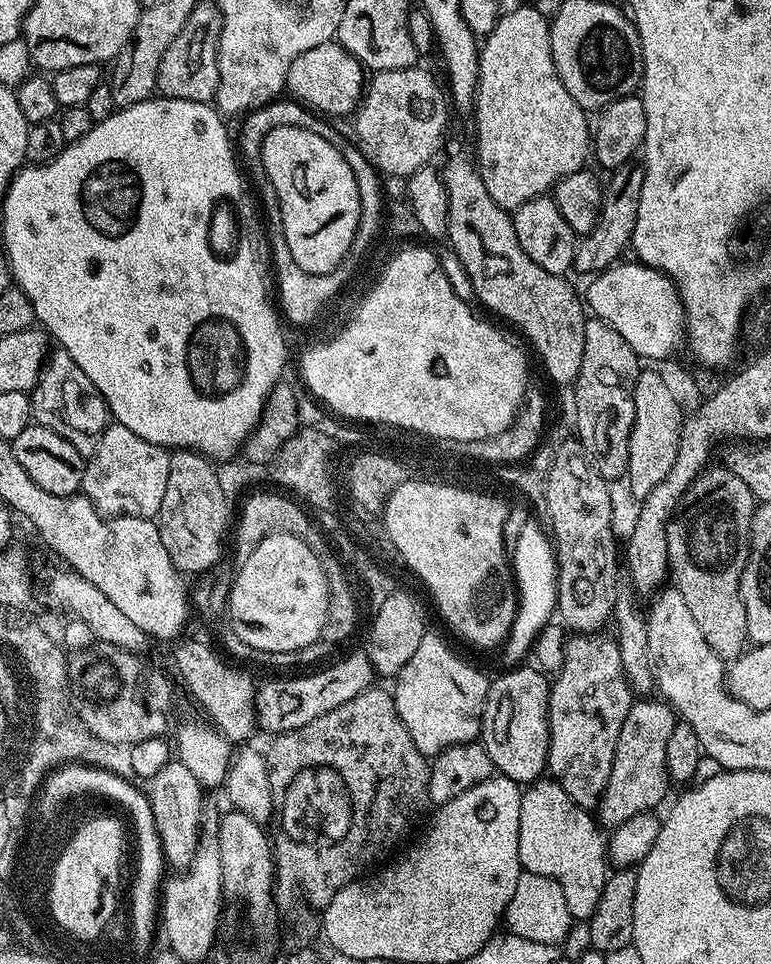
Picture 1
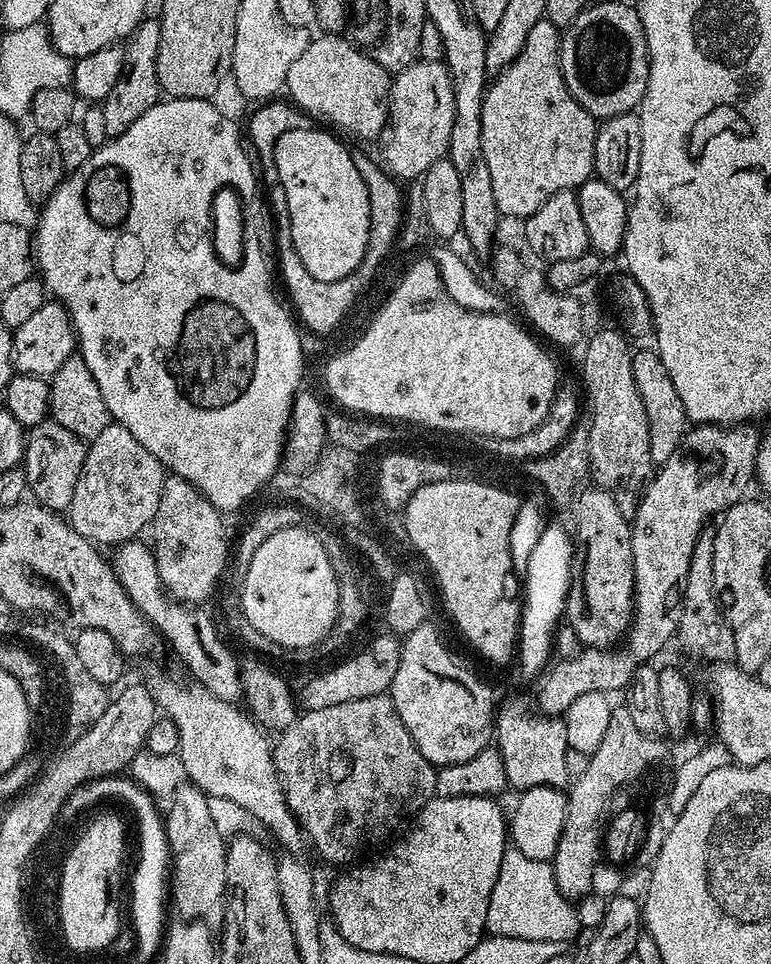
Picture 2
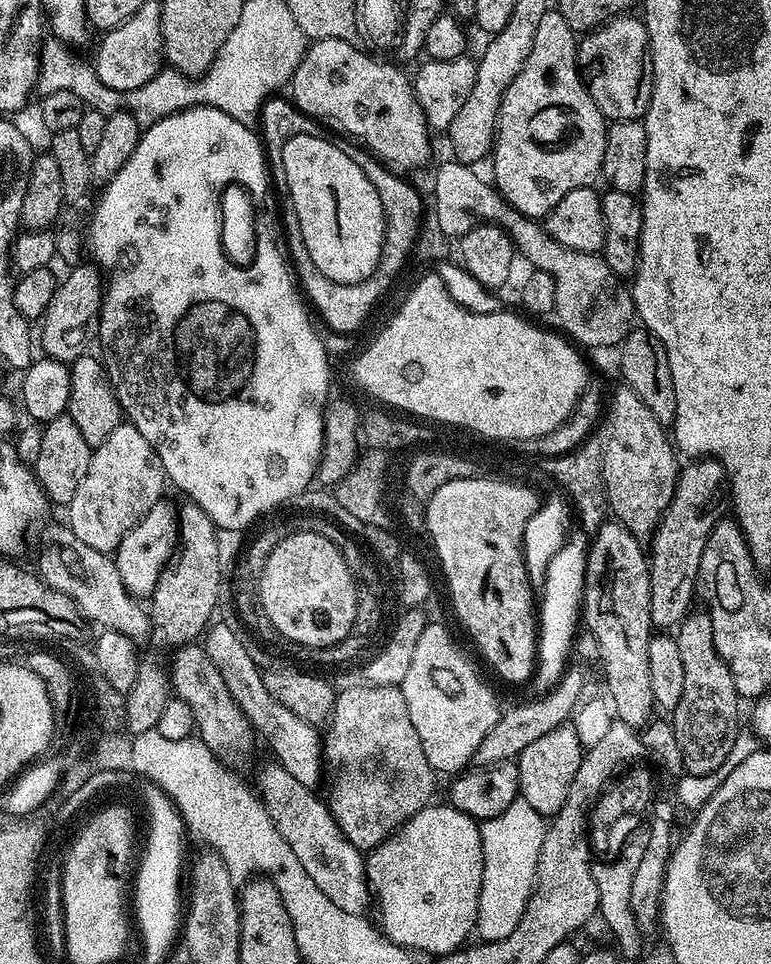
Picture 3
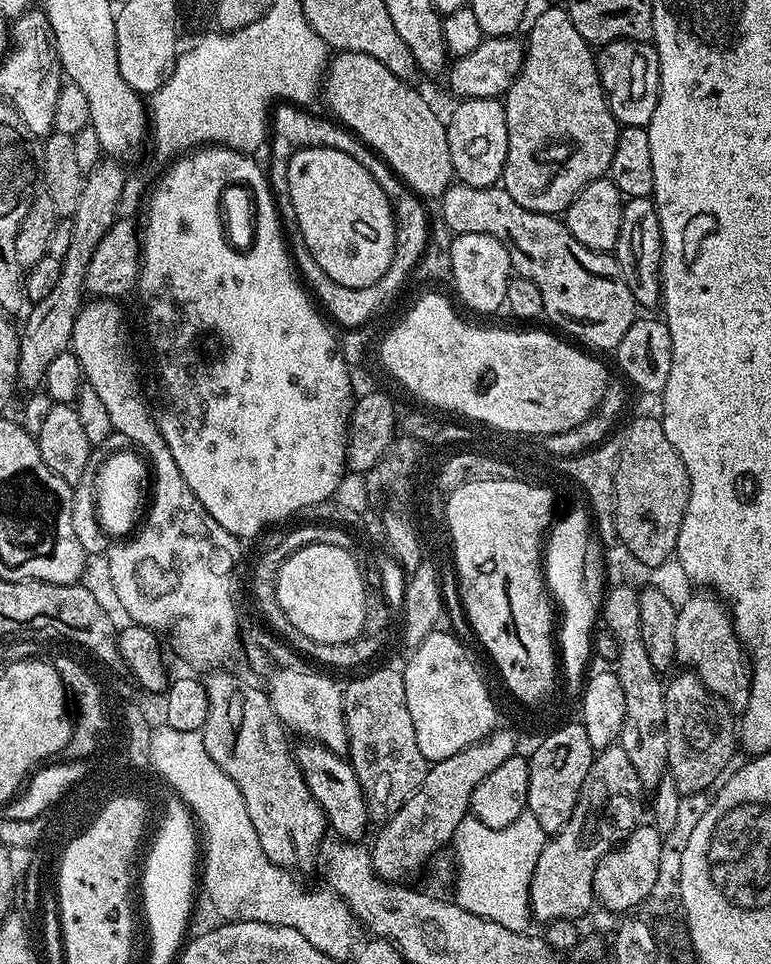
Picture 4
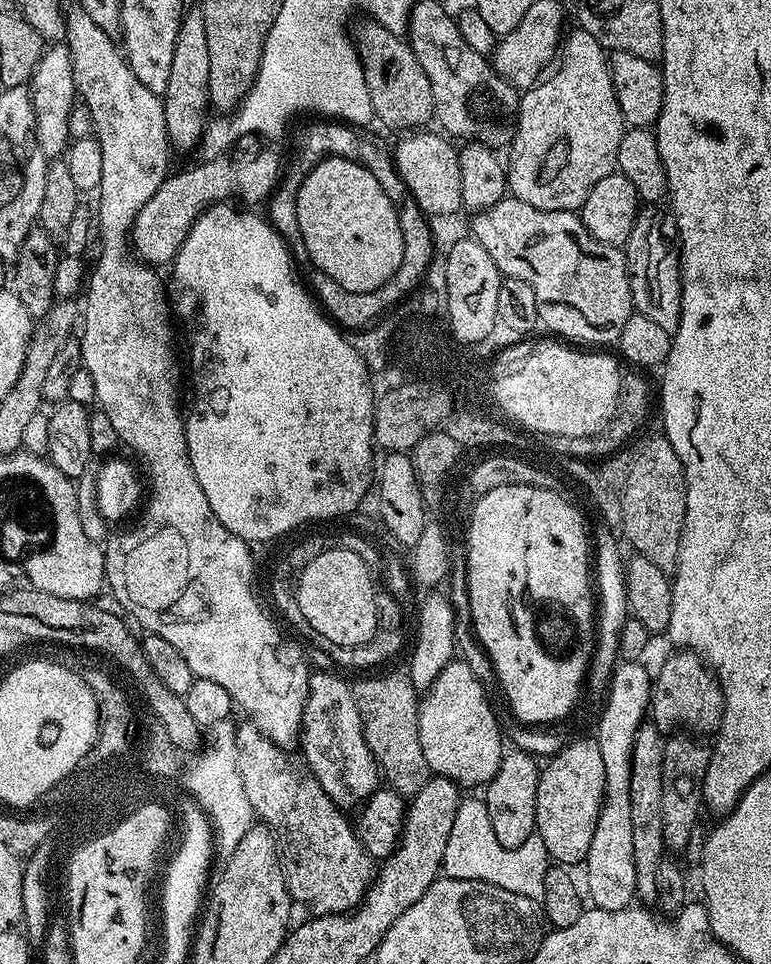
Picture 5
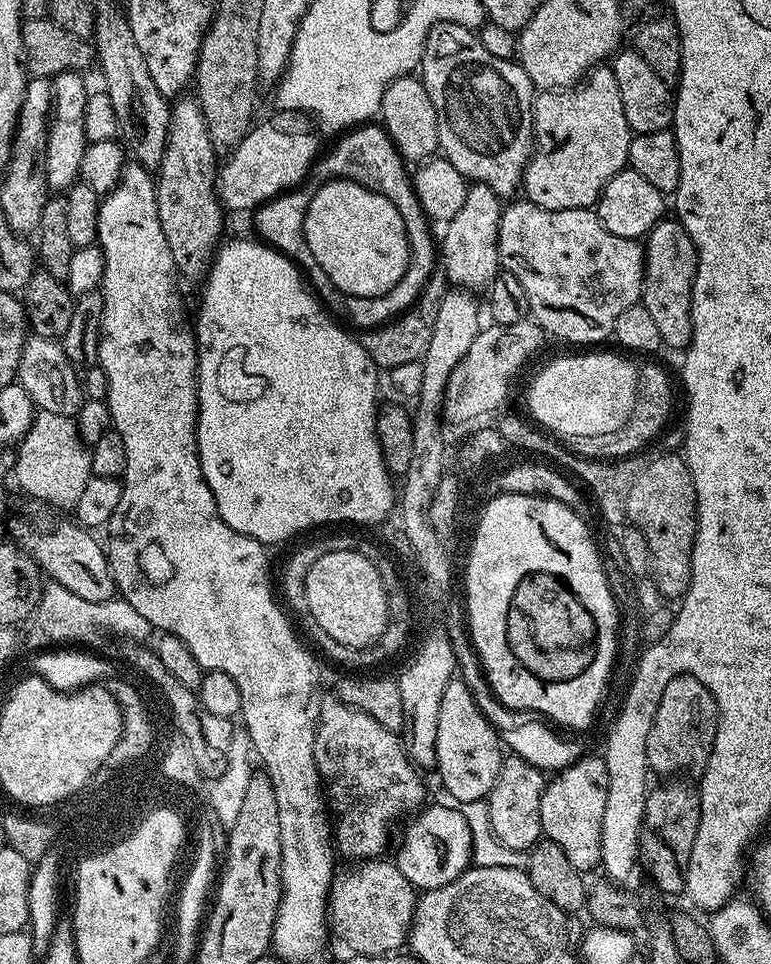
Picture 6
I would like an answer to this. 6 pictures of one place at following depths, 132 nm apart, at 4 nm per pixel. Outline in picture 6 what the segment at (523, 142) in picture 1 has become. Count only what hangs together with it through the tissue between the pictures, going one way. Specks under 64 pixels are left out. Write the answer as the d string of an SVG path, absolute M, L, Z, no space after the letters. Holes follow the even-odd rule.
M597 66L588 73L586 79L567 90L544 90L532 101L532 135L534 147L532 155L528 157L528 165L524 168L523 195L539 208L546 210L574 210L575 208L591 209L600 198L600 191L614 178L614 174L623 172L628 163L628 147L633 138L633 131L626 122L626 114L622 110L622 94L618 94L618 82L614 78L611 67Z

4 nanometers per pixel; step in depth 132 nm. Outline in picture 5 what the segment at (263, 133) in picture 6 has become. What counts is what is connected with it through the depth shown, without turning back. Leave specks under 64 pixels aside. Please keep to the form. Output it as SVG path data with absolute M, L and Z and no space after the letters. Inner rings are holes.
M264 148L261 152L240 152L237 156L232 155L225 154L205 159L203 161L205 164L196 164L193 168L186 169L185 172L173 171L162 182L162 186L158 186L158 190L154 190L150 202L146 202L146 206L142 206L142 210L138 212L138 218L134 218L130 233L131 247L143 263L149 266L171 265L177 254L185 247L184 243L190 240L192 226L199 220L204 209L211 208L214 204L231 201L233 199L231 196L237 196L238 199L245 200L248 203L245 205L248 206L256 206L252 204L263 205L268 197L272 195L274 176L272 180L271 150Z

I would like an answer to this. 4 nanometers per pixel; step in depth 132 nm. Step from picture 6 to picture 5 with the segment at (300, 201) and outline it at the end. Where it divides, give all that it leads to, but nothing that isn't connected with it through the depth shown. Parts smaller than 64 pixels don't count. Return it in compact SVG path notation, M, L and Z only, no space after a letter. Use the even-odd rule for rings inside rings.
M331 118L321 119L320 124L312 124L300 136L300 141L296 144L296 157L292 160L292 165L288 168L288 173L284 177L279 177L278 187L266 201L266 219L283 238L288 246L288 251L293 257L300 258L305 255L304 243L302 242L302 230L296 221L296 195L300 189L300 184L306 178L314 165L322 162L330 155L341 156L347 160L358 162L386 190L386 194L392 200L392 203L399 206L400 229L404 235L404 240L412 240L412 252L434 252L434 242L432 242L432 228L426 219L424 211L418 206L418 202L409 198L408 187L404 185L404 180L400 177L400 172L396 169L396 162L391 151L388 152L372 136L363 136L359 127L353 126L347 122L337 122ZM405 200L405 204L402 202ZM428 223L428 224L427 224Z

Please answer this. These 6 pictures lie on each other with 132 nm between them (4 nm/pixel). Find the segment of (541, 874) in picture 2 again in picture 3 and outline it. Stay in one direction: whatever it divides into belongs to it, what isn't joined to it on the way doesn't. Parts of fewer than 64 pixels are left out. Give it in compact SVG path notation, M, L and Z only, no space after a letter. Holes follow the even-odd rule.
M522 798L510 802L510 806L506 806L498 818L490 818L480 824L484 865L476 932L481 941L495 942L514 934L528 900L532 897L532 890L536 887L538 858L545 831L545 817L540 816L538 810L534 810L534 806Z

